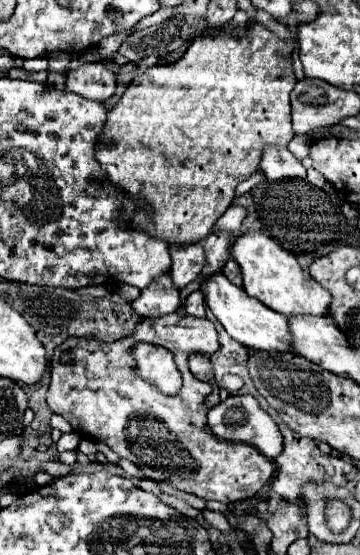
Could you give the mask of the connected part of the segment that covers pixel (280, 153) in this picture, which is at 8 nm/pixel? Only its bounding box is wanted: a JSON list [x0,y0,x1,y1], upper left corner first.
[260,148,306,180]

